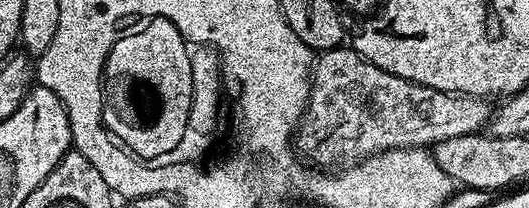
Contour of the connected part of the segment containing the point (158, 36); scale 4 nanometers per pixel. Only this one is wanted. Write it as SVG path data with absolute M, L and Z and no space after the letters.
M165 17L146 20L142 29L134 33L122 32L116 38L113 50L108 50L103 61L103 77L117 94L113 109L106 108L103 125L128 152L137 159L160 159L179 147L191 111L191 59L187 55L187 41L181 32Z

